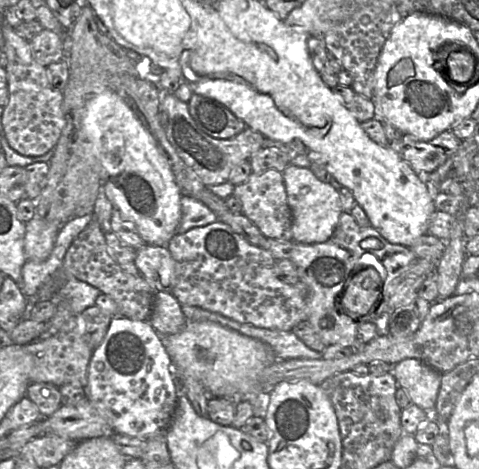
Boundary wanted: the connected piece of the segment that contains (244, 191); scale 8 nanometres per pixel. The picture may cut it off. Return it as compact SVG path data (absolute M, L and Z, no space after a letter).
M275 169L260 174L251 173L246 181L234 186L233 195L242 204L242 214L252 221L266 238L292 241L292 212L283 173Z

